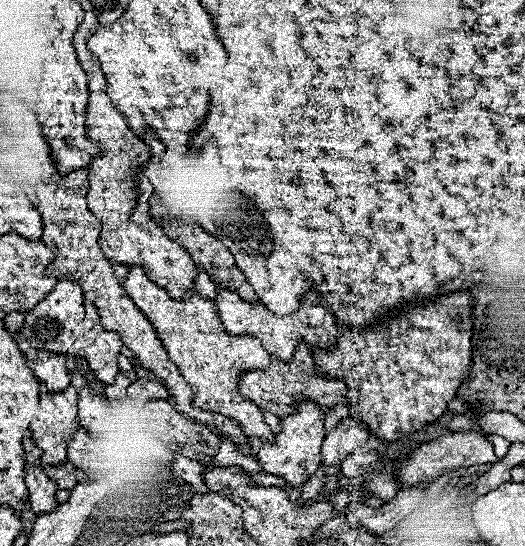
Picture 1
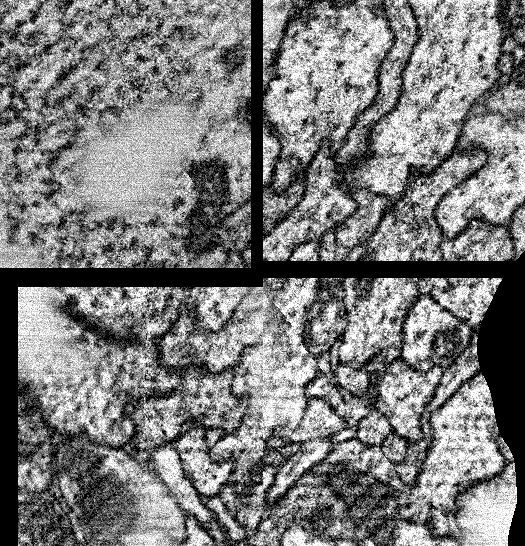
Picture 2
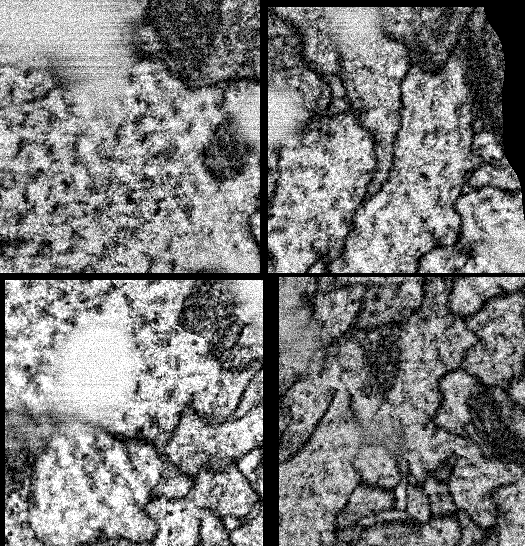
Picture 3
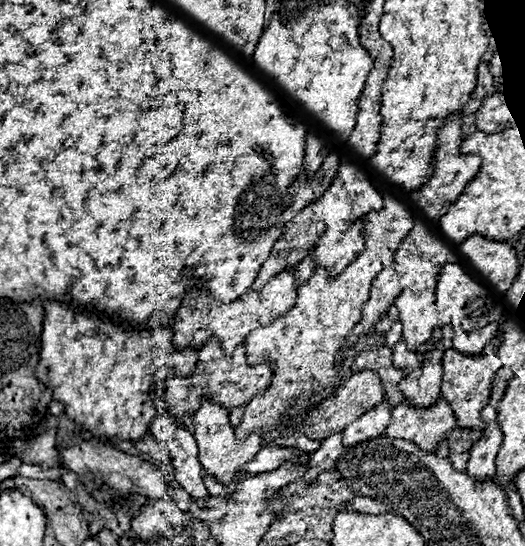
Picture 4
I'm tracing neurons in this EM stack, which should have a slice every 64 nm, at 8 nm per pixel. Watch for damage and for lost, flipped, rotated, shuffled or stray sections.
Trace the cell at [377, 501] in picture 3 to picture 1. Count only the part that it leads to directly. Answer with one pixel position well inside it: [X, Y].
[158, 418]

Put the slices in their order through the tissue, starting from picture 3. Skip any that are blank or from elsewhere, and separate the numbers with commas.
3, 2, 4, 1

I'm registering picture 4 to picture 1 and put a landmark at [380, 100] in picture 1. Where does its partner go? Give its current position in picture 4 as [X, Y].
[116, 87]

